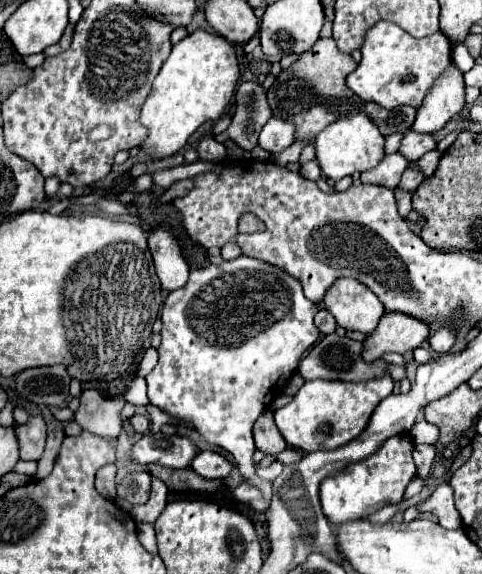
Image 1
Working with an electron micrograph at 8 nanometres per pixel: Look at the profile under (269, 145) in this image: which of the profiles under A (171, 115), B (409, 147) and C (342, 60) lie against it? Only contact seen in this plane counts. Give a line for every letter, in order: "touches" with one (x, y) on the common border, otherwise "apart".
A: apart
B: apart
C: touches (288, 122)

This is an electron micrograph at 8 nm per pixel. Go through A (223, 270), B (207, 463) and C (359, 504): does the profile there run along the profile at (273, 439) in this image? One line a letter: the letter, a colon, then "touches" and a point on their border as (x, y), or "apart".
A: touches (253, 426)
B: apart
C: apart

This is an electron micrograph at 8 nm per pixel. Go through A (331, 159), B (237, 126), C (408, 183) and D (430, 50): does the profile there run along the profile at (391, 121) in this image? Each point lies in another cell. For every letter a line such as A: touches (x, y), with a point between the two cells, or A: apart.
A: touches (374, 123)
B: apart
C: apart
D: touches (391, 108)

